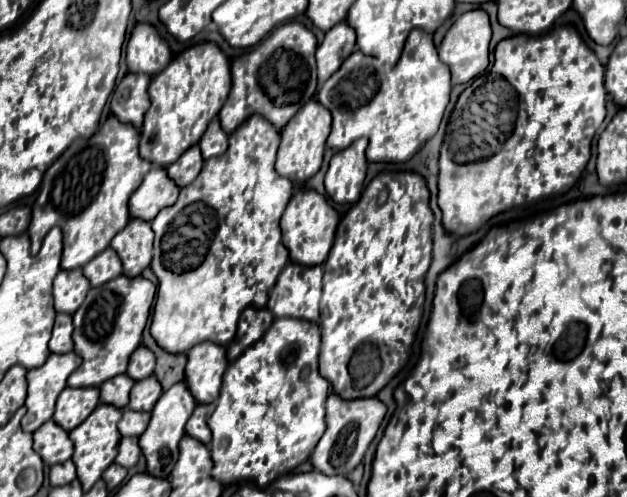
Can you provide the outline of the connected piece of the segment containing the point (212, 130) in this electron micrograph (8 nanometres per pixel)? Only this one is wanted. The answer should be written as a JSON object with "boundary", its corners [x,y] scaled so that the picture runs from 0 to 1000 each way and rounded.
{"boundary":[[[341,237],[332,254],[332,262],[325,266],[322,282],[319,282],[319,302],[322,302],[322,314],[332,322],[338,314],[351,314],[357,310],[364,298],[364,270],[351,258],[351,245],[348,237]]]}

